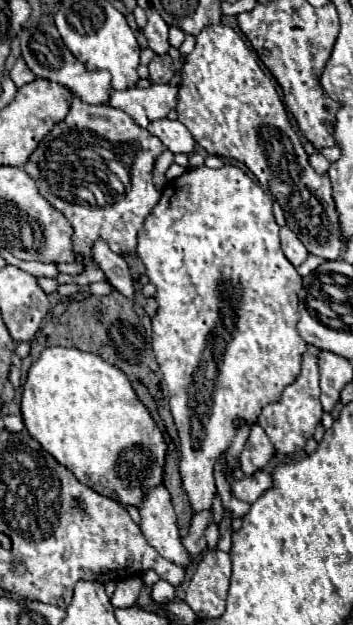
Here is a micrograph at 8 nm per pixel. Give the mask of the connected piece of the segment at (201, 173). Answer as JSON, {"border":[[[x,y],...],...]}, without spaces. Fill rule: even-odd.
{"border":[[[224,164],[218,170],[212,170],[208,166],[202,168],[192,168],[188,172],[184,172],[182,176],[178,176],[176,180],[170,180],[166,184],[166,188],[162,190],[162,198],[156,204],[156,208],[148,214],[142,230],[138,232],[138,246],[136,246],[136,254],[140,256],[140,260],[146,266],[146,274],[150,278],[150,282],[156,286],[156,298],[158,298],[158,312],[152,318],[152,348],[156,354],[156,362],[160,364],[160,372],[164,376],[164,382],[170,390],[170,412],[174,418],[174,424],[178,428],[178,438],[180,438],[180,476],[182,476],[182,484],[184,490],[188,494],[190,500],[190,508],[192,512],[202,512],[202,510],[210,510],[212,506],[212,498],[216,492],[214,486],[214,462],[216,458],[228,450],[236,428],[234,428],[234,420],[244,418],[246,422],[256,422],[260,410],[270,404],[270,402],[278,402],[278,398],[282,396],[282,390],[296,380],[296,376],[300,374],[300,360],[302,354],[306,350],[306,342],[300,338],[296,324],[300,320],[298,316],[298,298],[296,292],[302,288],[302,278],[298,276],[296,268],[290,266],[290,262],[286,262],[286,256],[282,254],[280,248],[280,238],[278,238],[278,224],[274,222],[274,214],[272,214],[272,196],[266,194],[244,170],[232,166],[232,164]],[[224,310],[232,310],[232,318],[234,318],[234,332],[224,332]]]}

